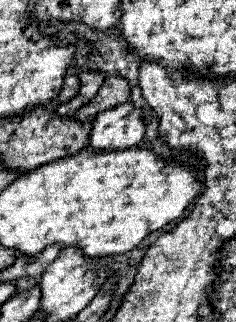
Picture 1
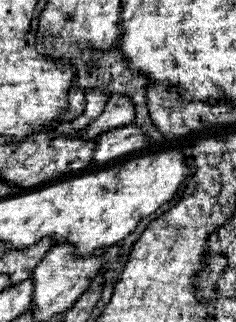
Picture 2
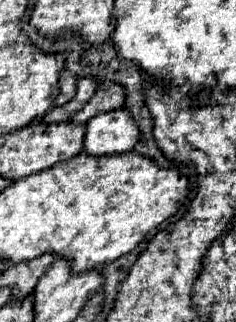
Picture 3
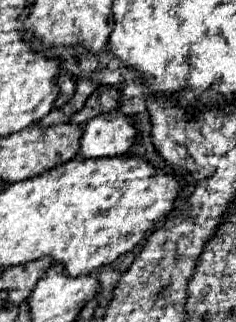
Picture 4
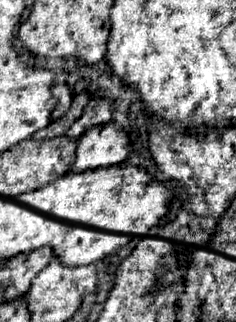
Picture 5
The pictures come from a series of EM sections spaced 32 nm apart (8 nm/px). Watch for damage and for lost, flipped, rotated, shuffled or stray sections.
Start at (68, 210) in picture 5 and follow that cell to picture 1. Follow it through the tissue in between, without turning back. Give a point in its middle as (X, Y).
(108, 204)

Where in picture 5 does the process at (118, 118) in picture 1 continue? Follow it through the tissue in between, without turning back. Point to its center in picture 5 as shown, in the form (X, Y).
(103, 147)

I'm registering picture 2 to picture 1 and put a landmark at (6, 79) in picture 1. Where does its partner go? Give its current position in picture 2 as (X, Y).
(11, 92)

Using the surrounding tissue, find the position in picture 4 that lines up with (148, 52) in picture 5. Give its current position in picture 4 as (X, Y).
(149, 45)

